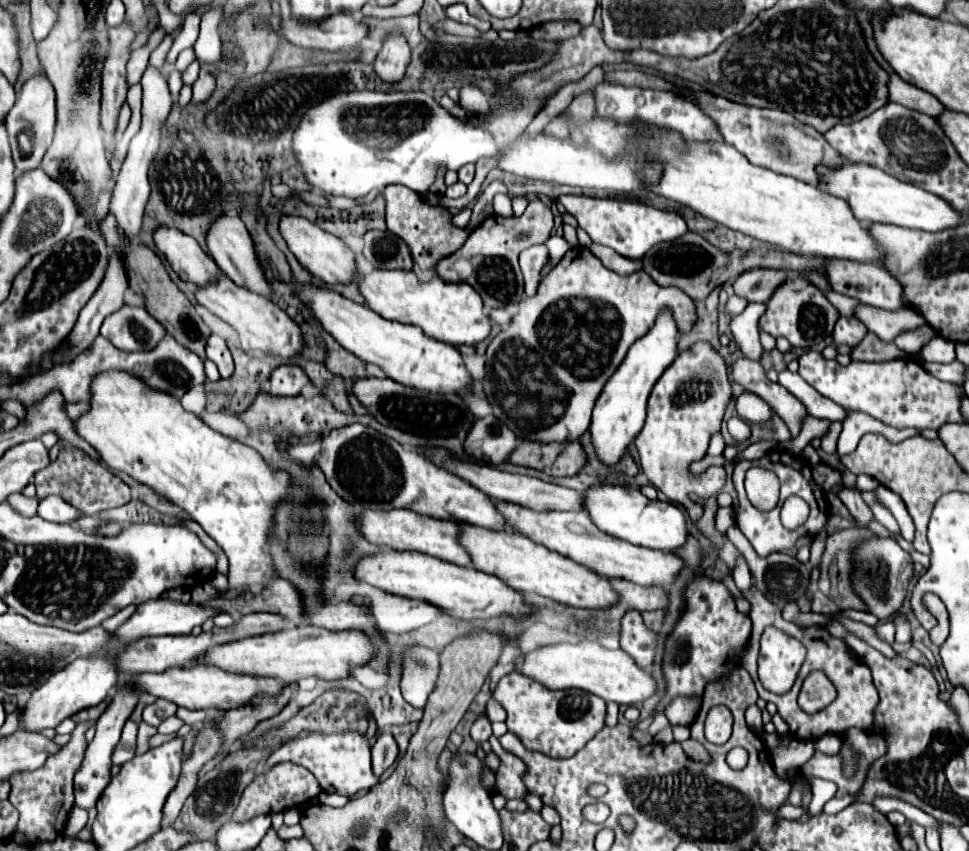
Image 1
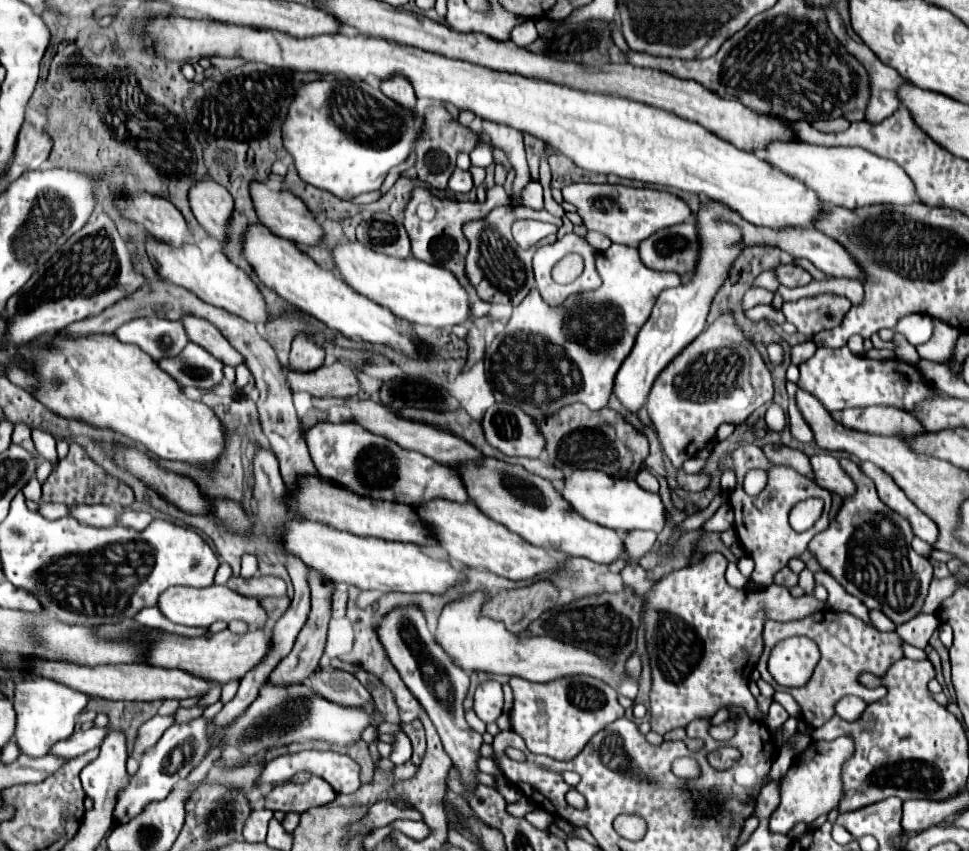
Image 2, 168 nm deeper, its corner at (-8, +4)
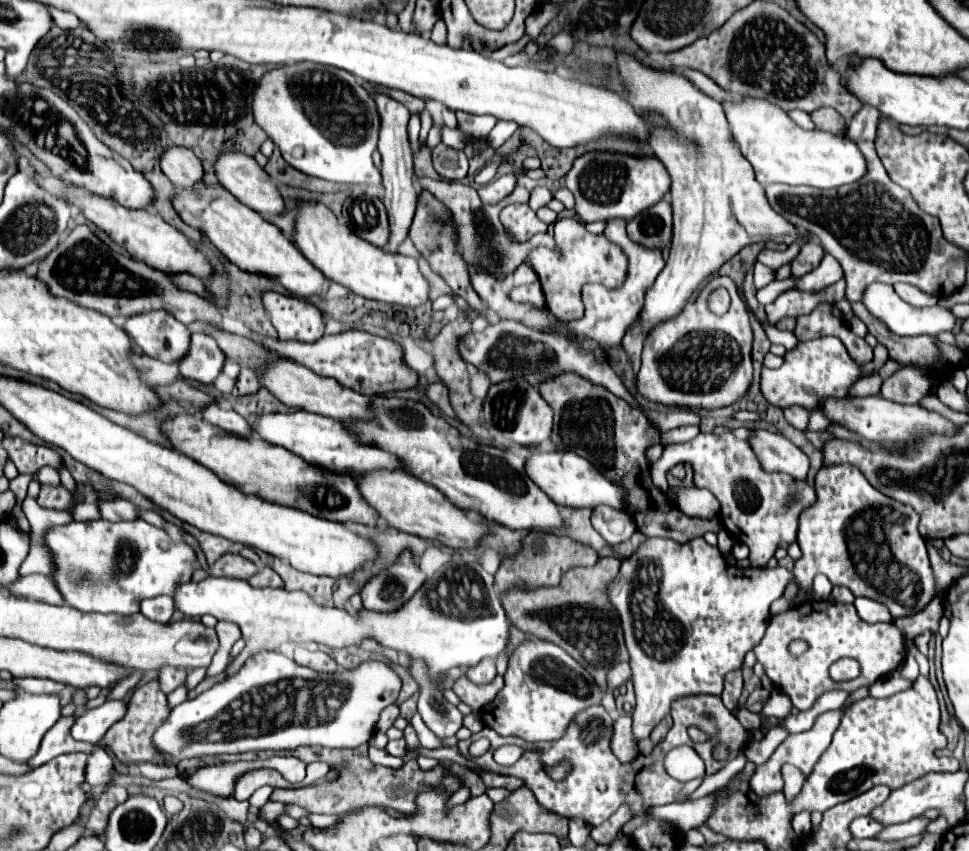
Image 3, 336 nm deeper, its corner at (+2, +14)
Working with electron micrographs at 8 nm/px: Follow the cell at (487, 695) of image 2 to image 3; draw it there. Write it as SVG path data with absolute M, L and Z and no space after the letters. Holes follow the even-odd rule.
M481 660L481 664L469 668L467 676L469 680L473 680L475 684L487 684L495 678L497 670L495 670L495 660Z

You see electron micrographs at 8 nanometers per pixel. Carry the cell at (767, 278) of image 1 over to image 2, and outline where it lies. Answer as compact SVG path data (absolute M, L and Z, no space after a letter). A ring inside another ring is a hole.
M775 266L773 272L777 274L779 284L787 286L787 288L797 288L797 286L807 286L813 278L807 270L803 270L801 266Z

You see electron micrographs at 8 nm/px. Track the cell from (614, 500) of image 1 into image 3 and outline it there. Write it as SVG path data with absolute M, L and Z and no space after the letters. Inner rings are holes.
M535 450L525 462L527 476L559 506L569 508L595 508L597 504L609 504L625 510L623 492L617 484L605 478L589 460L577 456L575 452L539 452Z

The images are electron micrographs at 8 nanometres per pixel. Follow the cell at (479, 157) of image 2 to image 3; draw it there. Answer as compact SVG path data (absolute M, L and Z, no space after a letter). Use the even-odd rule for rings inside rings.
M457 112L457 122L459 122L459 130L471 138L471 140L485 140L487 134L493 130L497 118L495 116L475 116L475 114L467 114L467 112Z

